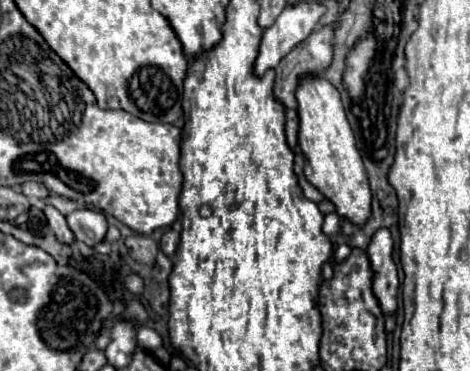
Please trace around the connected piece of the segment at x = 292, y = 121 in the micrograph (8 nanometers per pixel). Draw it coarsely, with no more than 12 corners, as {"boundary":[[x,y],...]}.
{"boundary":[[287,109],[287,143],[297,147],[299,115],[295,109]]}

